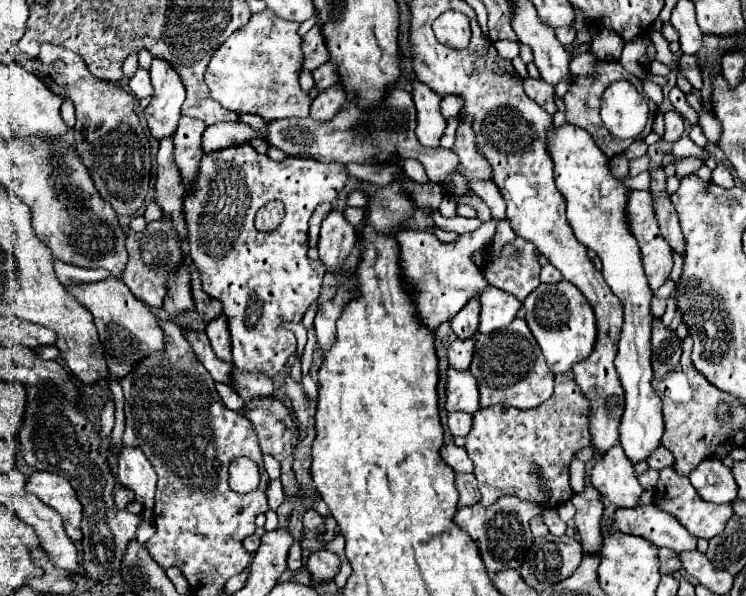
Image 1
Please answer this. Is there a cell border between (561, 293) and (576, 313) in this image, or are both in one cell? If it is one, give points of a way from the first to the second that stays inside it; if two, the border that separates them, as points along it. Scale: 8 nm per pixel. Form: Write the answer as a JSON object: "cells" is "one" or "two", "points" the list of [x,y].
{"cells":"one","points":[[574,300]]}

